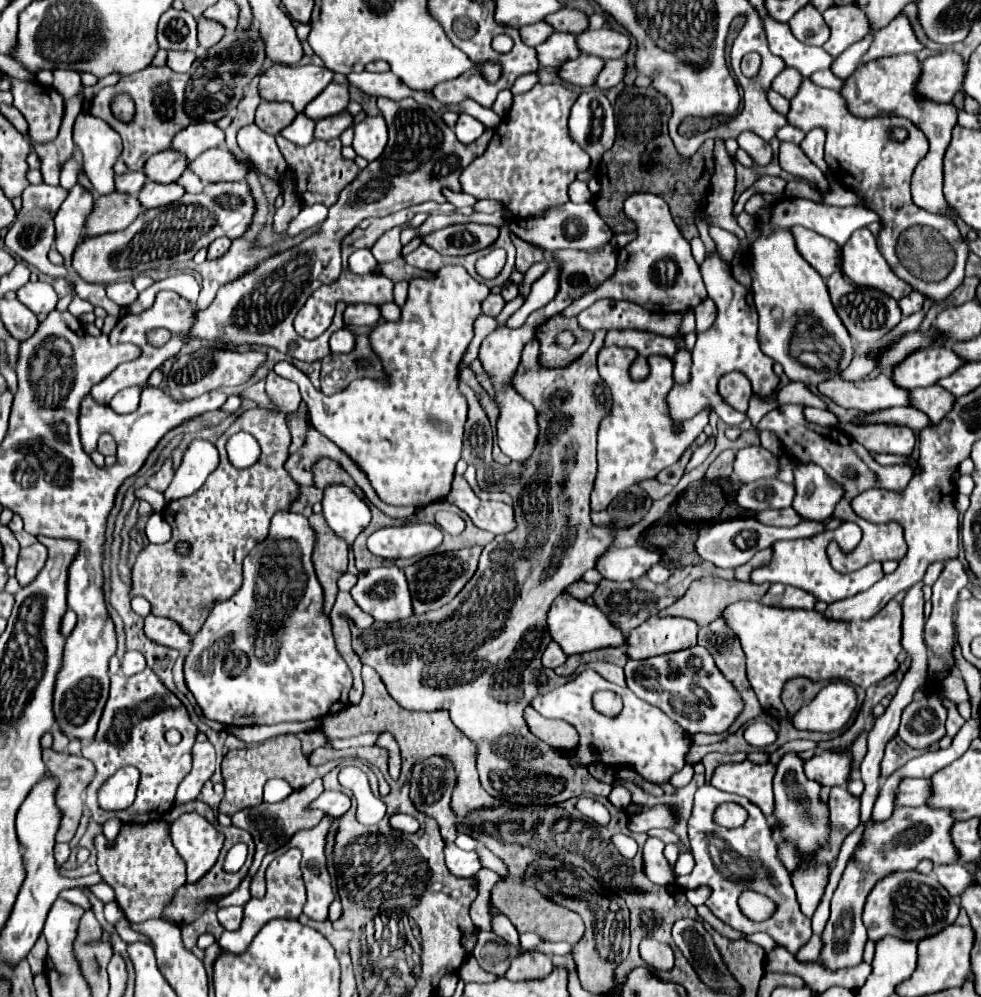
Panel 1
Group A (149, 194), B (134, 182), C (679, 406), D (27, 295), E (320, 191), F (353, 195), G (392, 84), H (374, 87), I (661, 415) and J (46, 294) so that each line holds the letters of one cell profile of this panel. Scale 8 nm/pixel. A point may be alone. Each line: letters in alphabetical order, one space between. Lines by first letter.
A
B
C
D J
E
F
G H
I

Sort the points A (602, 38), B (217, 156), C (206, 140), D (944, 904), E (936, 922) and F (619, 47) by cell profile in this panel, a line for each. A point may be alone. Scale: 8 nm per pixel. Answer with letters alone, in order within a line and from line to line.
A F
B
C
D E

